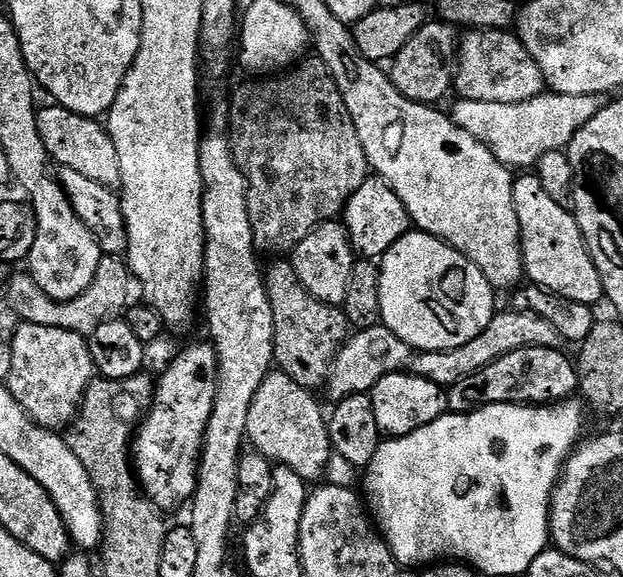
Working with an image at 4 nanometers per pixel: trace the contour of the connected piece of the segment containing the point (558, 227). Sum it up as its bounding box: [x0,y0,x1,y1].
[513,172,605,307]

